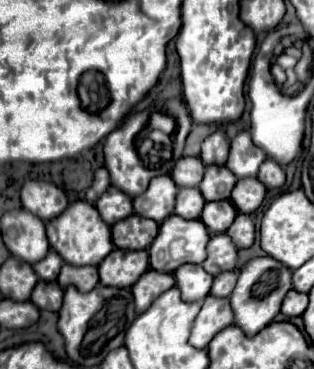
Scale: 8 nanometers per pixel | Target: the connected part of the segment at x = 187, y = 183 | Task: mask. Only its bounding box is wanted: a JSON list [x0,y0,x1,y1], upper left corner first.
[171,157,203,187]

